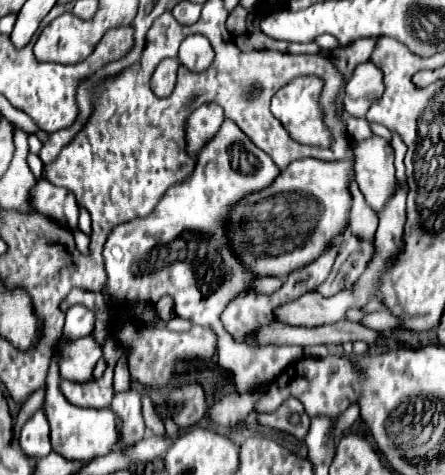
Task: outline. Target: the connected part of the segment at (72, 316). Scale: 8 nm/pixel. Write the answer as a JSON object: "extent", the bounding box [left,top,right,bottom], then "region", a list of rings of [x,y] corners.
{"extent":[62,306,96,338],"region":[[[72,306],[66,312],[66,324],[64,324],[64,334],[62,338],[82,338],[94,332],[96,324],[96,314],[88,310],[86,306]]]}

